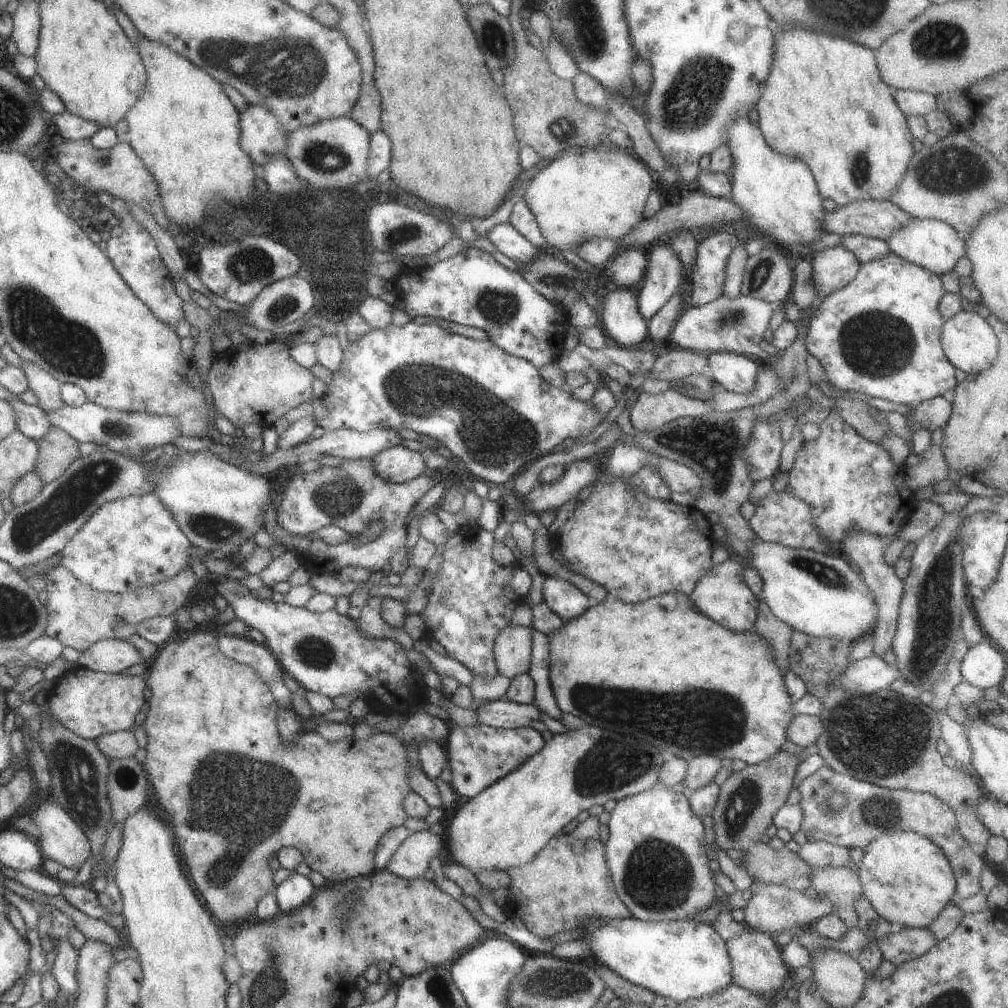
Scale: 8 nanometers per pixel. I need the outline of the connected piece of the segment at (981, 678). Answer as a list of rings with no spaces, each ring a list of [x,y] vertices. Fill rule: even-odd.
[[[986,638],[968,647],[960,662],[959,683],[966,682],[983,690],[987,687],[999,686],[1005,672],[1004,657],[1005,654]]]

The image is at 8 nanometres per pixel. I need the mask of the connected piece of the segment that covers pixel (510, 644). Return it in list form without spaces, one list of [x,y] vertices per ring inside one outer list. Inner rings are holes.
[[[511,620],[497,633],[492,644],[492,655],[499,675],[511,680],[526,672],[530,663],[531,630],[531,626]]]

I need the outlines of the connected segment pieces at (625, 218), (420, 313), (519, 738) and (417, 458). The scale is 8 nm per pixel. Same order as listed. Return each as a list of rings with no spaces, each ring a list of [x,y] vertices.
[[[599,144],[595,147],[587,147],[579,152],[579,154],[573,155],[567,153],[564,156],[559,156],[559,158],[554,161],[547,163],[545,168],[541,168],[533,178],[531,182],[524,183],[525,190],[522,196],[522,199],[525,201],[527,208],[532,212],[533,220],[535,221],[536,228],[540,230],[540,233],[544,236],[545,246],[551,249],[553,252],[558,253],[562,250],[572,250],[576,249],[576,246],[579,246],[581,243],[588,241],[592,238],[602,238],[602,239],[613,239],[617,240],[618,238],[624,237],[624,234],[627,234],[643,217],[641,216],[641,211],[643,210],[643,204],[649,190],[653,189],[651,184],[651,176],[647,172],[647,168],[643,167],[644,163],[641,162],[630,150],[621,149],[616,146],[605,147],[602,144]]]
[[[467,246],[461,252],[432,266],[414,267],[402,272],[398,270],[389,282],[398,288],[395,295],[403,300],[403,312],[412,320],[437,318],[479,328],[497,348],[529,361],[538,370],[553,363],[565,351],[563,334],[569,326],[566,310],[537,294],[517,271],[497,263],[491,253]]]
[[[453,724],[448,730],[444,744],[446,766],[451,770],[451,780],[448,784],[453,793],[463,798],[471,798],[522,765],[533,753],[539,752],[545,741],[531,727],[500,729],[487,725],[461,727]]]
[[[405,443],[384,448],[369,460],[376,475],[396,484],[419,476],[425,468],[419,451]]]

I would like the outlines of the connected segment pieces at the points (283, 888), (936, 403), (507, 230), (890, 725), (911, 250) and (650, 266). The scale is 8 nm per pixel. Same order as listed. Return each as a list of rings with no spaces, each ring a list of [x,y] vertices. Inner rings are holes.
[[[295,872],[290,874],[272,890],[279,913],[295,910],[314,894],[316,888],[304,876]]]
[[[948,396],[935,397],[908,408],[906,421],[910,432],[923,427],[930,433],[949,420],[952,404]]]
[[[508,222],[496,224],[486,232],[486,238],[497,252],[507,256],[516,264],[534,259],[542,251],[527,242]]]
[[[839,689],[837,696],[844,696],[842,699],[839,698],[839,704],[831,710],[824,708],[818,716],[824,726],[824,731],[815,742],[818,754],[831,770],[858,781],[867,781],[888,789],[905,789],[936,796],[954,810],[955,832],[961,834],[969,846],[981,851],[991,834],[981,824],[976,814],[970,811],[970,804],[983,798],[985,795],[983,788],[969,770],[961,767],[947,767],[941,761],[942,756],[935,748],[935,741],[940,738],[940,724],[935,712],[923,705],[921,701],[905,698],[900,693],[887,696],[885,690],[879,689],[857,695]]]
[[[913,217],[905,226],[893,231],[885,242],[891,254],[939,276],[952,272],[955,262],[966,254],[965,243],[959,239],[957,231],[935,219]]]
[[[657,240],[651,243],[647,251],[643,284],[636,294],[637,310],[645,320],[651,318],[667,302],[684,278],[681,275],[680,259],[667,248],[667,241],[660,241],[661,244],[656,244]]]

